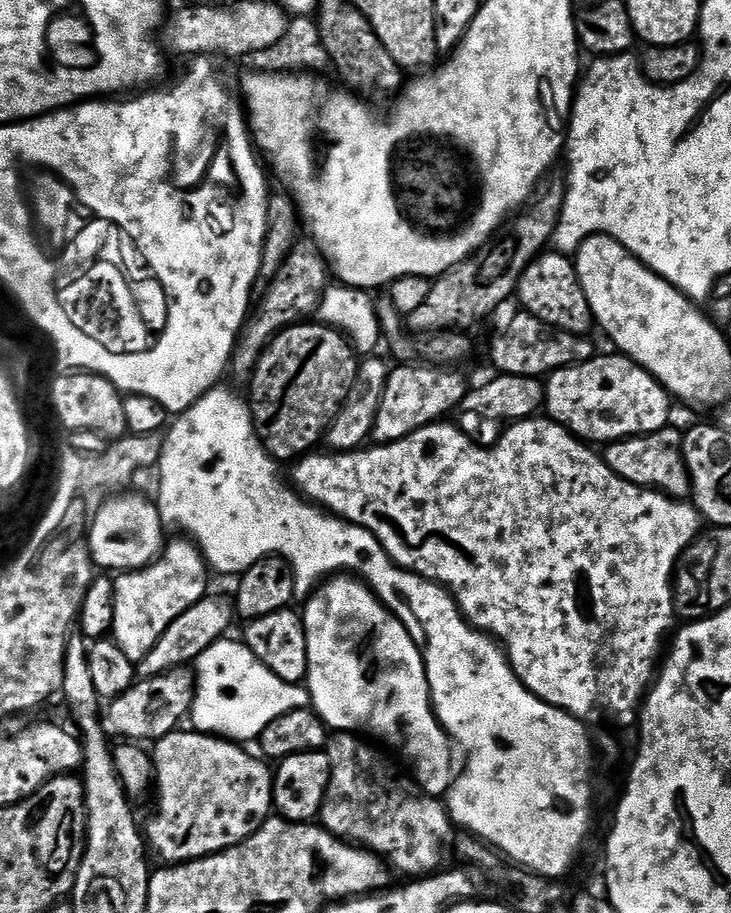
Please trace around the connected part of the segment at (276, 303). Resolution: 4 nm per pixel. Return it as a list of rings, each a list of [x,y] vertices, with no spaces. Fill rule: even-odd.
[[[297,243],[286,258],[284,265],[278,270],[278,274],[267,285],[268,293],[265,294],[264,301],[260,304],[260,313],[257,316],[255,313],[241,329],[240,339],[237,340],[232,351],[230,372],[236,376],[244,376],[244,378],[251,377],[268,343],[285,328],[303,321],[307,317],[304,316],[307,312],[315,313],[319,309],[324,290],[329,287],[329,284],[330,269],[325,264],[324,257],[311,243]]]

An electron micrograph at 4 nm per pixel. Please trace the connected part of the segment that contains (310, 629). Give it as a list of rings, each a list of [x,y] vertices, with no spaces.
[[[337,574],[325,580],[303,605],[302,619],[308,647],[306,687],[316,715],[329,729],[340,734],[369,732],[372,736],[381,736],[412,767],[411,779],[419,784],[426,795],[447,797],[454,779],[454,745],[440,725],[436,709],[432,707],[432,691],[428,685],[421,645],[414,642],[403,622],[374,595],[363,580],[351,574]]]

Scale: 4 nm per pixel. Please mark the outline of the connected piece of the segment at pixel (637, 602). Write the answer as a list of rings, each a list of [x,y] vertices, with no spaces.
[[[529,418],[526,420],[515,421],[511,425],[512,428],[493,448],[479,448],[466,433],[460,428],[455,428],[449,422],[437,422],[429,424],[427,428],[420,428],[414,434],[410,434],[401,440],[395,440],[392,444],[376,444],[361,447],[355,452],[332,452],[328,456],[316,456],[317,454],[308,454],[303,458],[295,461],[296,469],[292,472],[291,483],[297,492],[301,493],[305,500],[321,507],[326,512],[340,517],[342,520],[349,520],[352,524],[360,524],[366,530],[370,530],[378,538],[378,542],[382,542],[382,546],[386,550],[386,554],[390,554],[390,558],[399,568],[405,568],[407,572],[418,574],[423,580],[435,580],[438,584],[443,584],[451,592],[456,599],[456,605],[460,607],[460,613],[464,615],[464,619],[474,628],[480,629],[485,634],[491,634],[506,649],[506,655],[509,664],[511,664],[516,677],[526,686],[526,690],[530,690],[538,698],[542,698],[542,702],[546,702],[550,706],[560,708],[563,712],[568,712],[571,716],[576,716],[582,721],[587,721],[588,716],[592,716],[595,712],[605,712],[612,720],[617,720],[620,724],[635,725],[638,720],[638,713],[643,705],[645,696],[648,695],[648,689],[652,687],[653,679],[658,671],[658,661],[662,656],[662,649],[666,644],[666,637],[673,631],[672,623],[677,623],[676,607],[674,606],[674,598],[672,597],[672,585],[676,575],[676,563],[680,561],[680,556],[688,549],[696,540],[702,531],[702,517],[700,511],[696,509],[696,505],[688,500],[673,500],[671,496],[664,495],[663,492],[656,491],[655,488],[639,488],[637,484],[626,482],[618,474],[614,474],[614,470],[610,470],[608,463],[604,461],[603,455],[599,451],[595,452],[595,447],[589,446],[585,441],[575,437],[567,428],[563,428],[557,420],[551,418]]]

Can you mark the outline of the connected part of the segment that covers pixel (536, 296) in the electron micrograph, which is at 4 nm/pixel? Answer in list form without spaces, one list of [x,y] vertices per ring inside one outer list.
[[[548,250],[533,260],[520,278],[519,300],[519,307],[523,311],[550,326],[573,332],[579,336],[593,331],[592,311],[586,302],[586,294],[580,285],[575,263],[565,253]]]

